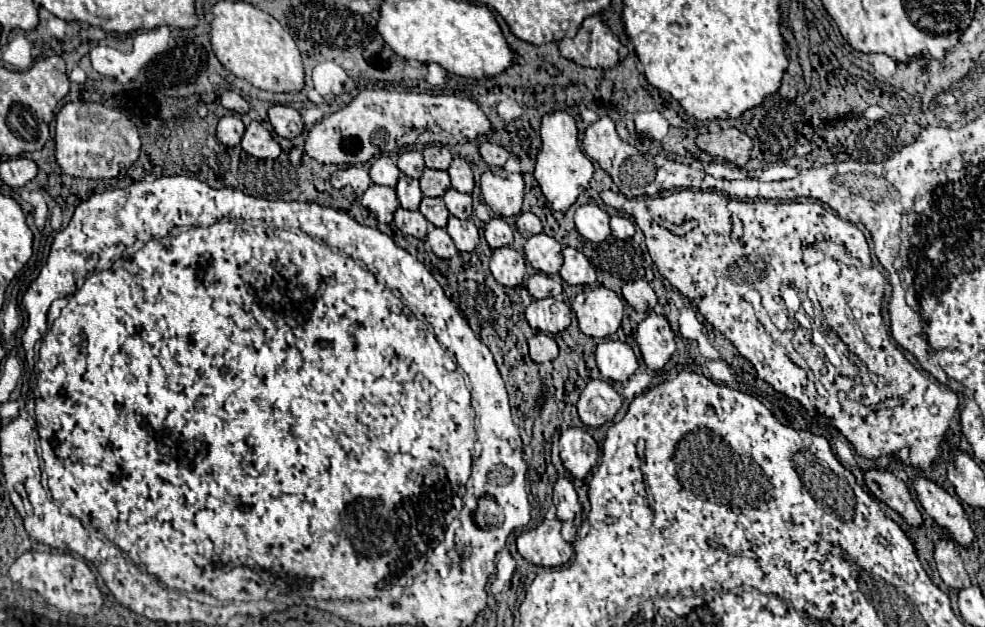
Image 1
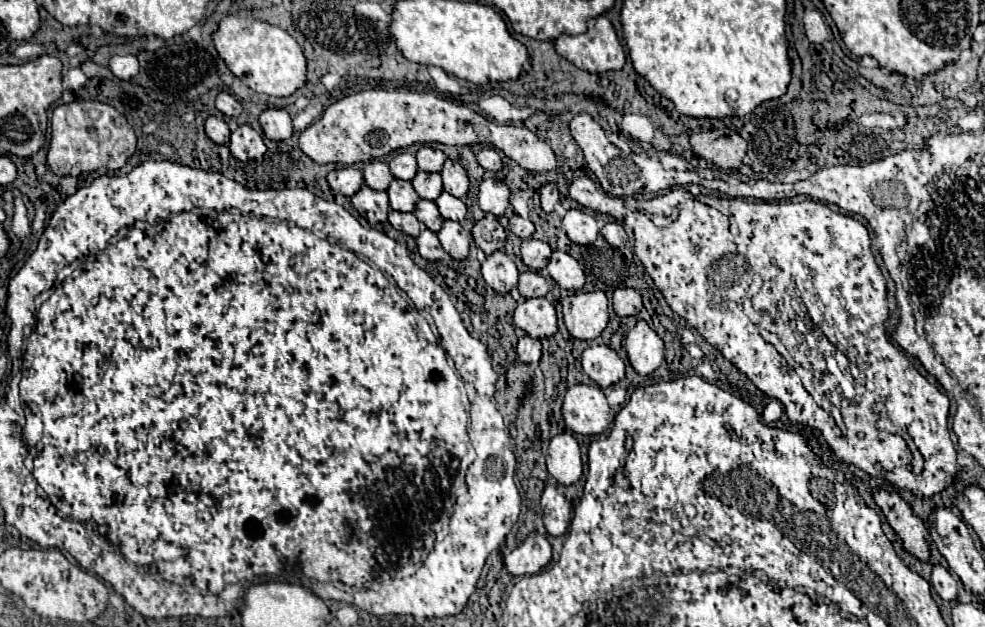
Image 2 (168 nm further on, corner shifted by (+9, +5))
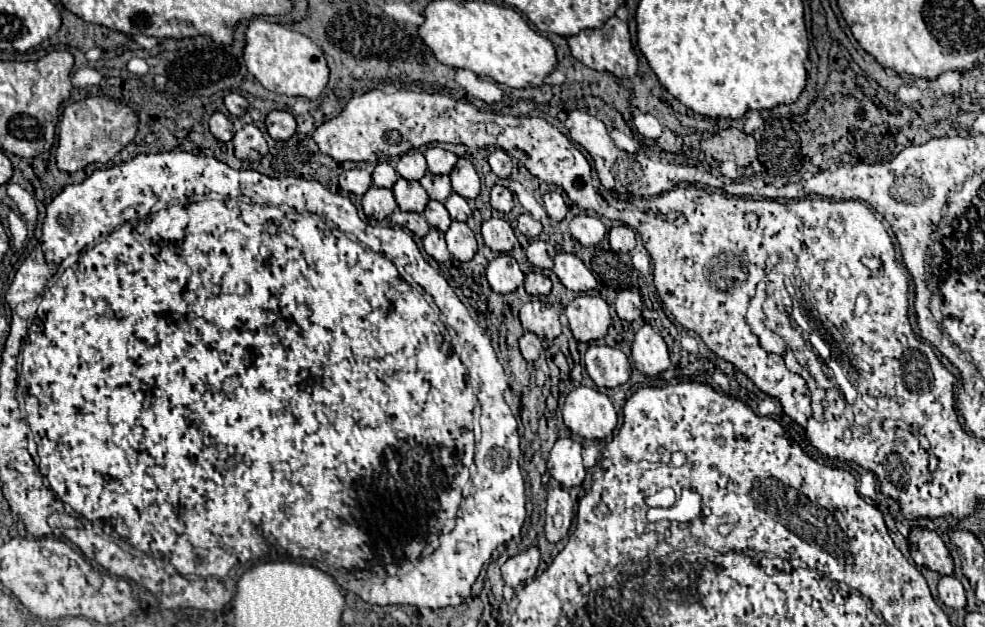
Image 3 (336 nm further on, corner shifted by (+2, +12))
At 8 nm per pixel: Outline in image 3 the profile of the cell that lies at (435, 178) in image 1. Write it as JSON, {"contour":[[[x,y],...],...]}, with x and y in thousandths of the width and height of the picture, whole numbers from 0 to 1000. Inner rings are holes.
{"contour":[[[431,276],[431,282],[425,289],[427,298],[434,305],[436,317],[442,317],[442,321],[452,321],[456,311],[458,311],[458,289],[454,279],[440,279],[440,276]]]}

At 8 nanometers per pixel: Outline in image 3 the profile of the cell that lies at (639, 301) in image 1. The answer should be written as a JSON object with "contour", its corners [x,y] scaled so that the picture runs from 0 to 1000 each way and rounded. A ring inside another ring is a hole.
{"contour":[[[630,464],[624,480],[624,499],[628,509],[645,512],[651,506],[651,470],[645,464]]]}

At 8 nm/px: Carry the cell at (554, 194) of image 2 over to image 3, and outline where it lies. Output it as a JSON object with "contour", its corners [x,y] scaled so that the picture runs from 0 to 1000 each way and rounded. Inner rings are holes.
{"contour":[[[557,305],[551,311],[551,330],[561,352],[570,352],[576,343],[576,327],[565,305]]]}

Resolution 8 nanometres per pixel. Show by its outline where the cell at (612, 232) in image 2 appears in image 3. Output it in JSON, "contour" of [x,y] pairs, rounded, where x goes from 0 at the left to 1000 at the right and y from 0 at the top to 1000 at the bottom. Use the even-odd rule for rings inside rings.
{"contour":[[[635,359],[622,362],[618,368],[618,388],[624,404],[639,404],[645,397],[645,372]]]}

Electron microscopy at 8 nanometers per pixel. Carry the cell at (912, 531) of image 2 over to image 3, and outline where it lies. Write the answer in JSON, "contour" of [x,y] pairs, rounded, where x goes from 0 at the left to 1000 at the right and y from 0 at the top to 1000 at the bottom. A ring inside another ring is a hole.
{"contour":[[[927,844],[921,863],[923,863],[923,876],[925,876],[925,888],[929,901],[951,911],[953,917],[970,914],[963,876],[959,872],[959,866],[955,863],[955,856],[949,847]]]}

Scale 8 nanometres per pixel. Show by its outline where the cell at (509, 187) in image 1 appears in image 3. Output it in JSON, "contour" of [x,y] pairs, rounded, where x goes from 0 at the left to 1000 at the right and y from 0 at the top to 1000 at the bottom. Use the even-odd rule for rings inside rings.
{"contour":[[[503,295],[498,301],[498,327],[507,337],[507,340],[517,340],[521,333],[521,311],[517,301]]]}

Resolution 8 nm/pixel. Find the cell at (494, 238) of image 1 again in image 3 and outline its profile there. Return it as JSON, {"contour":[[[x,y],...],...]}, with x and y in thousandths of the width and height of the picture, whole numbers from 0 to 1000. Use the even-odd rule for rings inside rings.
{"contour":[[[496,349],[488,362],[492,391],[503,404],[517,404],[525,384],[519,359],[513,349]]]}

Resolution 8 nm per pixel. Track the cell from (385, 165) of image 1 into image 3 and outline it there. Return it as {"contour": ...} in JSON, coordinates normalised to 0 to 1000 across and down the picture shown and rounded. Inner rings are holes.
{"contour":[[[387,257],[387,260],[381,263],[381,273],[379,273],[379,292],[381,292],[383,298],[393,298],[393,301],[397,301],[397,298],[401,295],[403,282],[405,282],[403,273],[401,273],[395,260]]]}

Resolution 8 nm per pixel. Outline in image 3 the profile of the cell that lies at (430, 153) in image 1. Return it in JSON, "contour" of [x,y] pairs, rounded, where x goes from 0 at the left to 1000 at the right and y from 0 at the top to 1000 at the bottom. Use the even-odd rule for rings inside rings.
{"contour":[[[436,234],[431,241],[431,254],[434,254],[436,273],[440,279],[456,279],[460,263],[464,260],[464,247],[460,247],[458,241],[452,241],[448,234]]]}

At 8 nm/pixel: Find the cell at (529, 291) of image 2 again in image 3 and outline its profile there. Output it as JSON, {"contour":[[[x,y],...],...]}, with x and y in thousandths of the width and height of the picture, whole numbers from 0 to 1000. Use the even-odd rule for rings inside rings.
{"contour":[[[539,432],[537,439],[533,439],[533,464],[537,470],[557,470],[559,464],[559,448],[557,442],[553,442],[547,432]]]}

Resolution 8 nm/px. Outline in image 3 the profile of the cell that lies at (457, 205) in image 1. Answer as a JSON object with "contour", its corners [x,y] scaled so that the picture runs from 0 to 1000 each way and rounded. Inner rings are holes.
{"contour":[[[464,308],[456,311],[456,317],[452,321],[452,330],[454,330],[460,352],[476,352],[478,349],[478,330],[476,330],[474,317],[470,317]]]}

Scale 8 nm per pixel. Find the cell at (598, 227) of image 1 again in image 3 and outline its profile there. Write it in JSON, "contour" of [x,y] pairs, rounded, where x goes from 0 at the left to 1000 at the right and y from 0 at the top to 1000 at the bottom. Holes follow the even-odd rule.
{"contour":[[[586,343],[586,346],[582,346],[580,356],[578,356],[578,368],[594,394],[606,391],[612,381],[612,375],[616,372],[616,365],[608,352],[608,346],[602,346],[602,343]]]}

